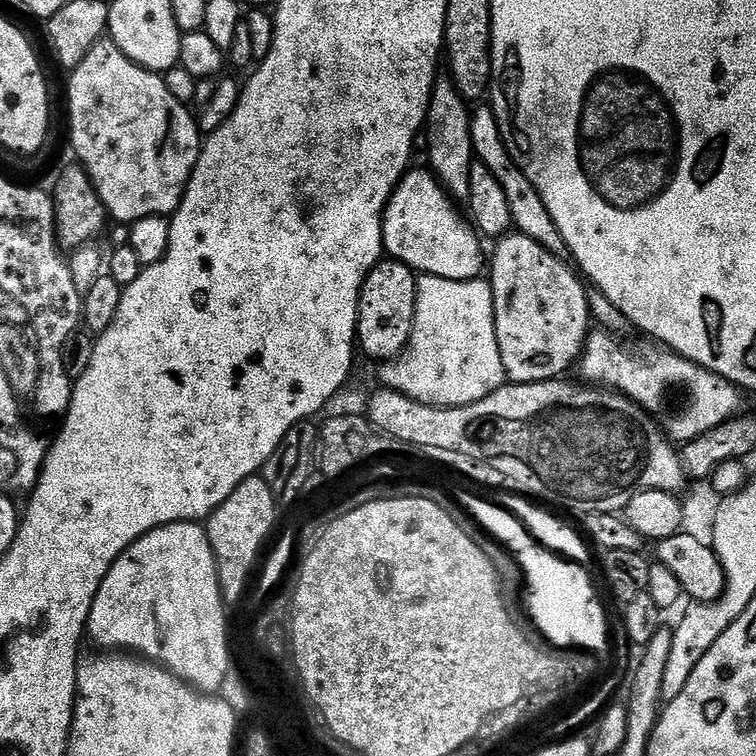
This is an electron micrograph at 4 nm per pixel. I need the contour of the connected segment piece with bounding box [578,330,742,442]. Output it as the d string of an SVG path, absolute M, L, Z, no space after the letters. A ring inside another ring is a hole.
M608 330L589 331L578 357L578 368L580 366L580 372L585 376L581 377L589 385L603 386L628 397L669 441L683 442L698 438L698 434L731 420L741 411L741 389L718 374L660 346L640 348L635 352L619 344L612 336L615 335Z

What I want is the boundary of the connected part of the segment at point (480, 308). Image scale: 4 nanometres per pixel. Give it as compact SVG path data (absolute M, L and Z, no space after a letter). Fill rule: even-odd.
M417 275L416 309L408 345L395 359L381 363L379 383L403 396L414 398L433 408L461 408L478 402L504 387L506 377L495 337L495 312L492 309L492 286L487 279L451 280Z

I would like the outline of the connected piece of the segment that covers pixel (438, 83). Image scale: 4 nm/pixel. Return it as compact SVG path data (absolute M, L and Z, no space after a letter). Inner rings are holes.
M442 78L435 81L432 90L432 100L428 105L428 118L426 121L426 132L428 128L428 160L431 171L434 173L437 180L444 186L449 193L455 194L456 191L467 189L468 186L468 171L474 162L474 149L472 147L472 134L470 131L470 120L468 124L468 112L465 101L457 94L452 86L451 79Z

